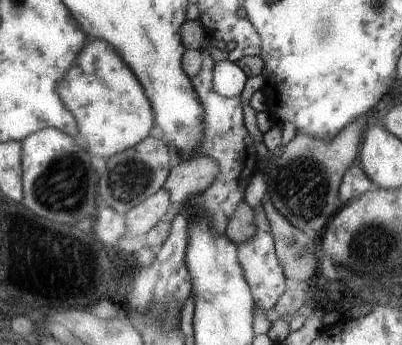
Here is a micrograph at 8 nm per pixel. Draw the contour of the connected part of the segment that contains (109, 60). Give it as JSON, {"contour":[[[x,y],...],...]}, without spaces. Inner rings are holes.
{"contour":[[[90,41],[76,59],[76,67],[68,71],[68,79],[60,85],[64,106],[78,119],[80,136],[86,139],[92,156],[108,160],[122,151],[135,147],[150,136],[155,124],[154,104],[140,85],[132,69],[120,59],[106,41]]]}

